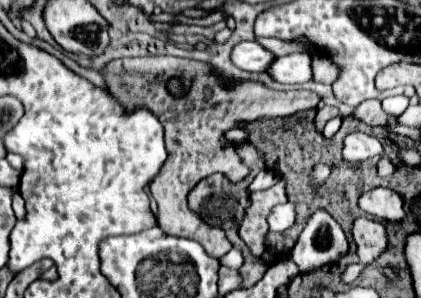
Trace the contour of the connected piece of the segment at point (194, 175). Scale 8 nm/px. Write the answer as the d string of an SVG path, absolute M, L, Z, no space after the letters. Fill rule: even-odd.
M140 57L140 59L118 59L112 61L106 69L104 69L104 79L110 87L110 93L116 97L116 101L122 103L122 107L126 107L128 113L136 111L136 107L140 107L140 103L146 103L146 107L160 119L162 127L164 127L164 141L166 141L166 151L168 157L164 161L162 171L158 171L152 181L148 183L148 187L152 189L152 197L158 203L158 225L164 233L174 235L174 237L188 237L198 241L208 255L214 257L222 257L232 249L232 243L228 241L228 237L224 235L222 229L218 227L210 227L208 223L204 223L196 213L192 213L192 209L188 207L188 193L192 191L192 187L212 175L212 173L224 173L232 182L242 181L250 172L249 168L242 163L240 155L236 153L236 143L228 141L224 137L224 133L228 129L238 127L240 123L250 123L256 119L274 119L278 115L290 115L290 109L314 109L320 101L320 97L312 91L272 91L266 89L262 83L242 83L236 85L236 89L226 91L224 87L220 87L218 77L212 73L212 69L206 63L200 61L190 61L190 59L178 59L178 57ZM180 71L184 73L184 79L192 81L192 89L186 97L174 97L170 95L170 91L166 89L166 81L172 75L180 75Z

